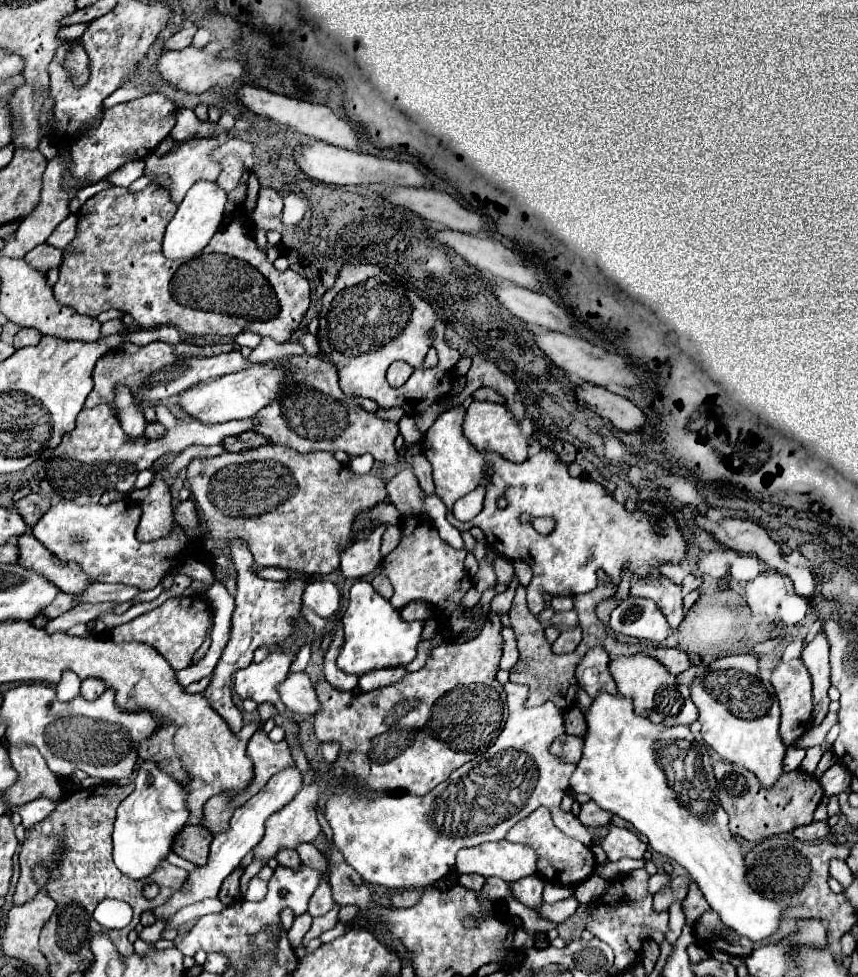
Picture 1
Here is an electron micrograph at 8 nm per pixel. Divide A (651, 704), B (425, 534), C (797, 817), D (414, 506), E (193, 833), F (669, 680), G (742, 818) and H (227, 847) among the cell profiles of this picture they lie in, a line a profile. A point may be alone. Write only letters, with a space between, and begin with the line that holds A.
A F
B
C G
D
E
H

